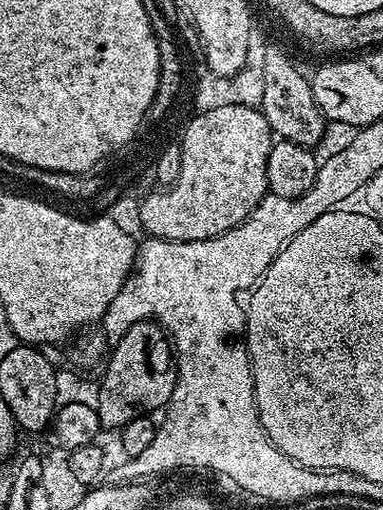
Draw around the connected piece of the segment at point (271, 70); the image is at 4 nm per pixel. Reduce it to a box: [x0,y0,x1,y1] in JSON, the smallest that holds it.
[261,48,329,148]

